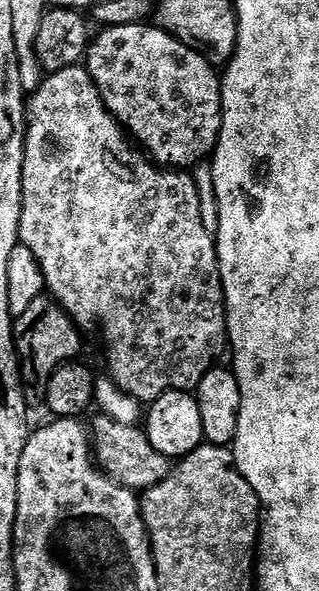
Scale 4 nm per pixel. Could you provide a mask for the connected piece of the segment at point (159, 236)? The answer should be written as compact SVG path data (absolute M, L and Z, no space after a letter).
M79 66L77 68L65 68L59 72L53 72L47 75L37 92L33 93L28 100L28 123L26 126L26 149L24 150L24 170L22 171L22 213L20 214L20 230L18 231L18 238L21 244L26 246L38 260L39 266L42 268L43 278L45 280L45 287L52 293L53 299L57 300L67 312L70 313L75 324L85 326L85 324L94 324L98 320L98 315L103 312L107 316L106 324L110 327L110 336L114 339L114 349L110 352L110 372L115 384L126 392L128 395L134 397L139 402L153 402L162 396L165 392L172 392L175 390L194 390L197 389L198 384L209 373L212 365L215 363L214 351L218 348L218 343L223 343L224 337L227 335L226 331L226 306L222 294L222 276L218 273L218 254L216 251L215 237L204 230L201 225L200 212L200 198L198 197L197 186L193 179L184 177L177 171L162 171L159 170L153 163L145 162L146 164L138 164L136 157L130 153L128 145L122 141L124 137L123 129L120 127L117 120L111 116L107 111L106 105L102 103L102 96L98 92L98 87L94 85L94 80L91 79L89 72L85 67Z

